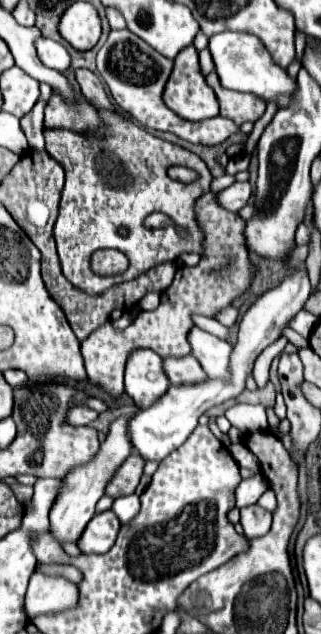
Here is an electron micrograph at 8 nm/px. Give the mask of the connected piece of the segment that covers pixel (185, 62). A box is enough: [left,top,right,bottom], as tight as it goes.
[164,46,218,122]

